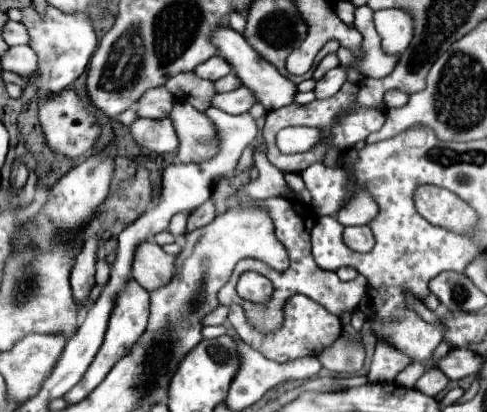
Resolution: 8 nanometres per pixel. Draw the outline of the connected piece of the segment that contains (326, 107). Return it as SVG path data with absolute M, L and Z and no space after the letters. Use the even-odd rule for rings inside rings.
M345 81L343 87L339 89L337 95L323 99L323 101L311 101L309 105L287 105L281 107L279 111L269 111L267 119L265 119L265 127L263 127L263 139L267 143L267 159L277 165L279 169L289 169L289 171L303 171L309 163L315 161L323 161L325 153L335 147L339 151L347 151L351 149L355 143L365 141L369 133L377 131L383 127L385 117L381 111L377 109L369 109L369 107L361 107L357 105L357 93L359 93L359 85ZM291 125L303 125L303 127L317 127L321 131L321 141L313 145L311 151L305 153L297 153L297 155L285 155L277 149L275 137L283 127L291 127Z

